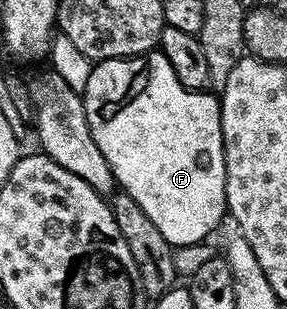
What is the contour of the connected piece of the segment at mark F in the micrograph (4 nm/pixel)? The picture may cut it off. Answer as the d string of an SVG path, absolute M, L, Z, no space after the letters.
M158 51L98 62L92 68L89 83L81 96L93 143L97 143L101 155L105 155L118 188L141 203L141 211L157 223L157 231L165 235L172 247L206 242L210 238L207 236L227 213L227 172L220 98L211 91L185 88L177 75L173 75L169 59Z

